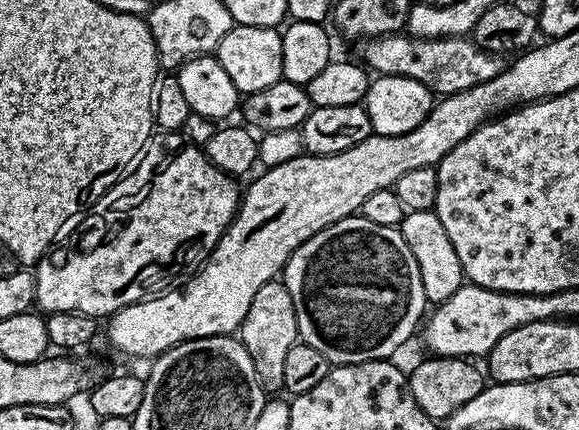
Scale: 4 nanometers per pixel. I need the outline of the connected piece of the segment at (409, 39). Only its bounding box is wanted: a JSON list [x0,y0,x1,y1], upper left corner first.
[361,32,504,96]

